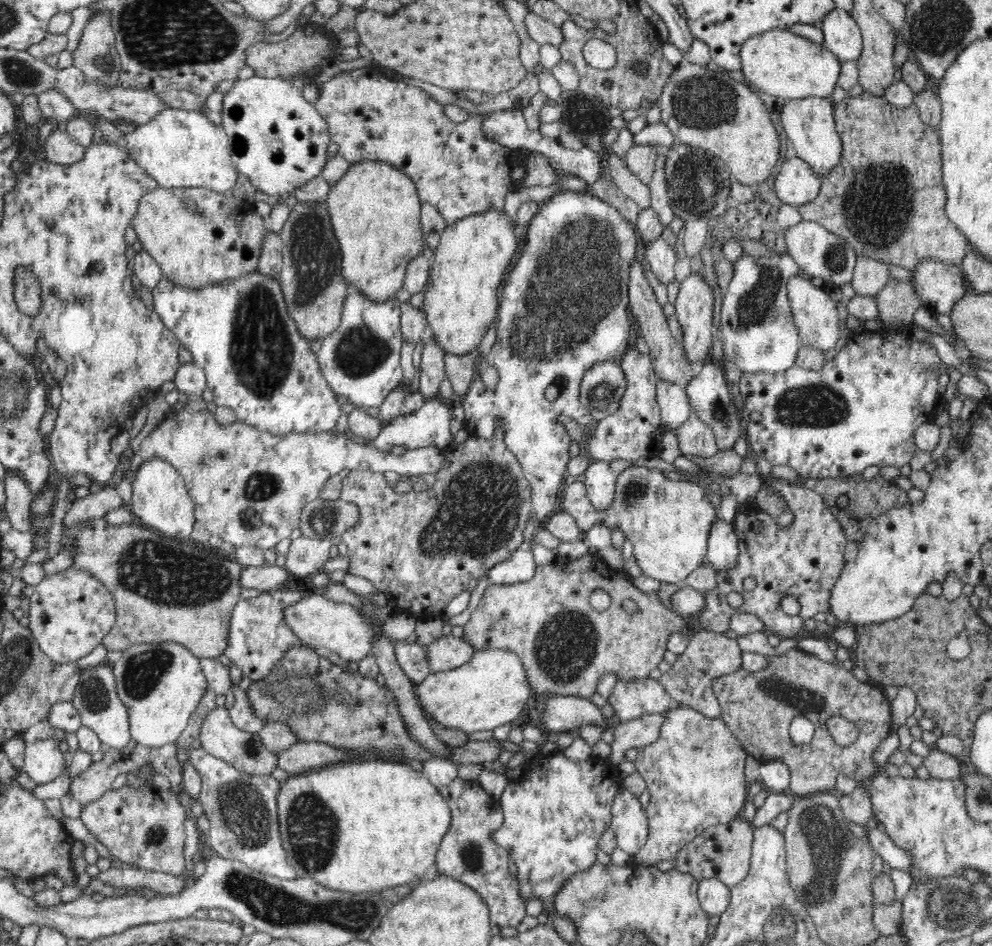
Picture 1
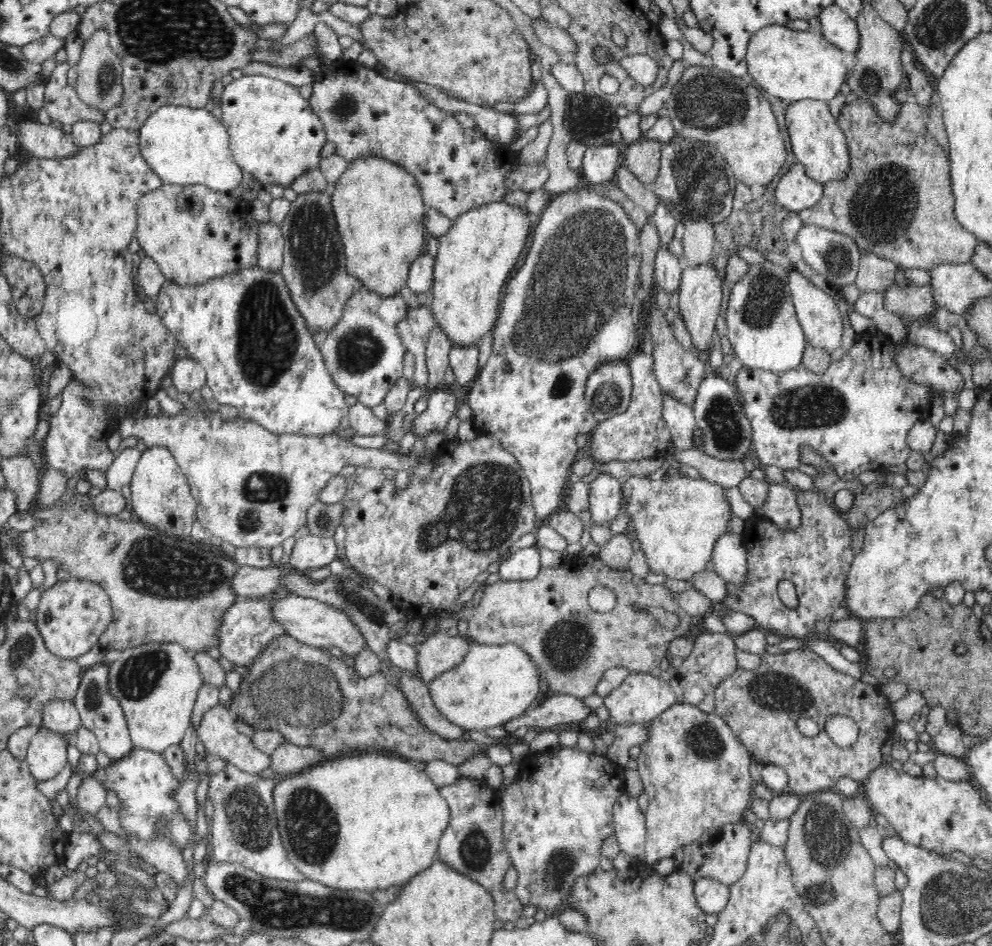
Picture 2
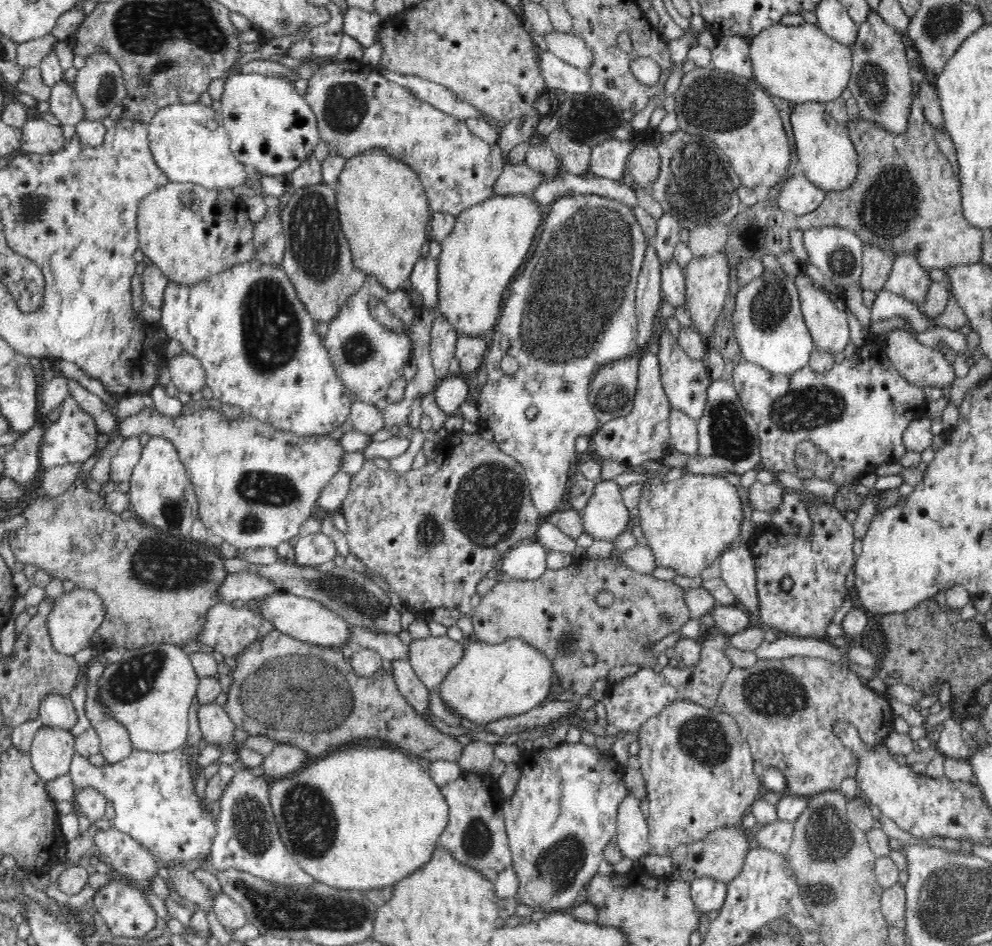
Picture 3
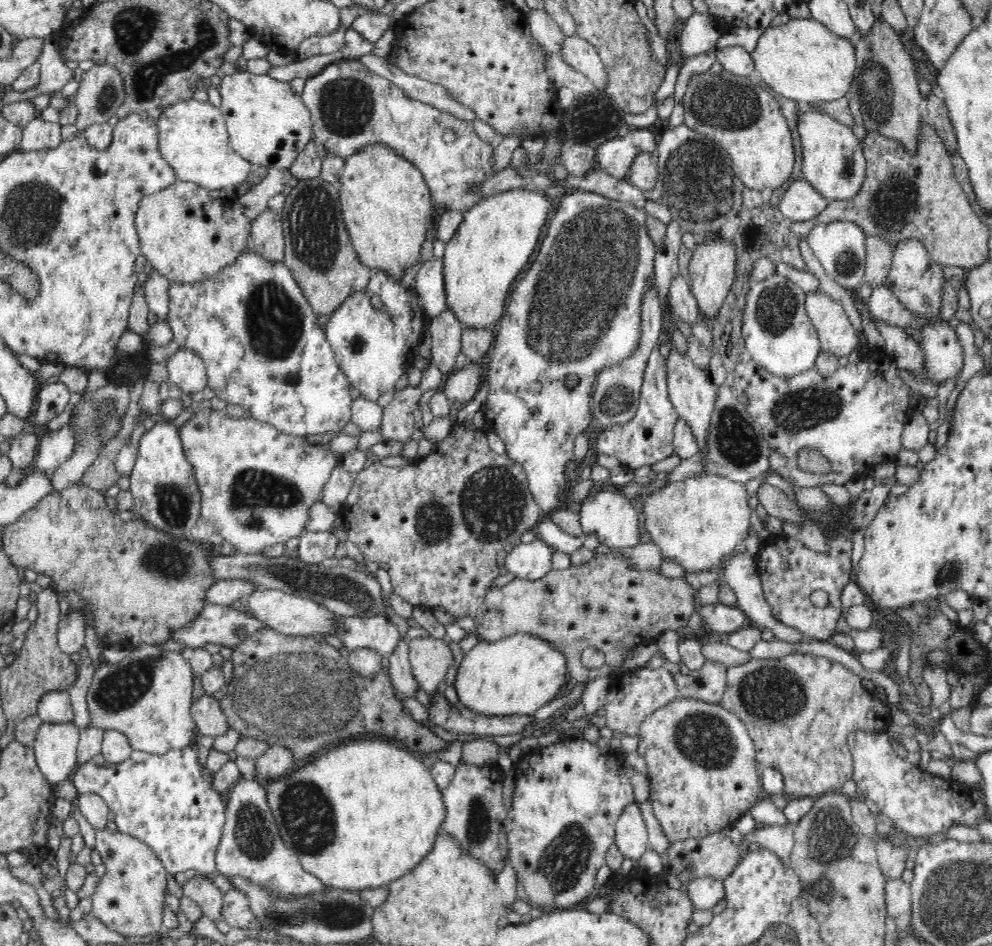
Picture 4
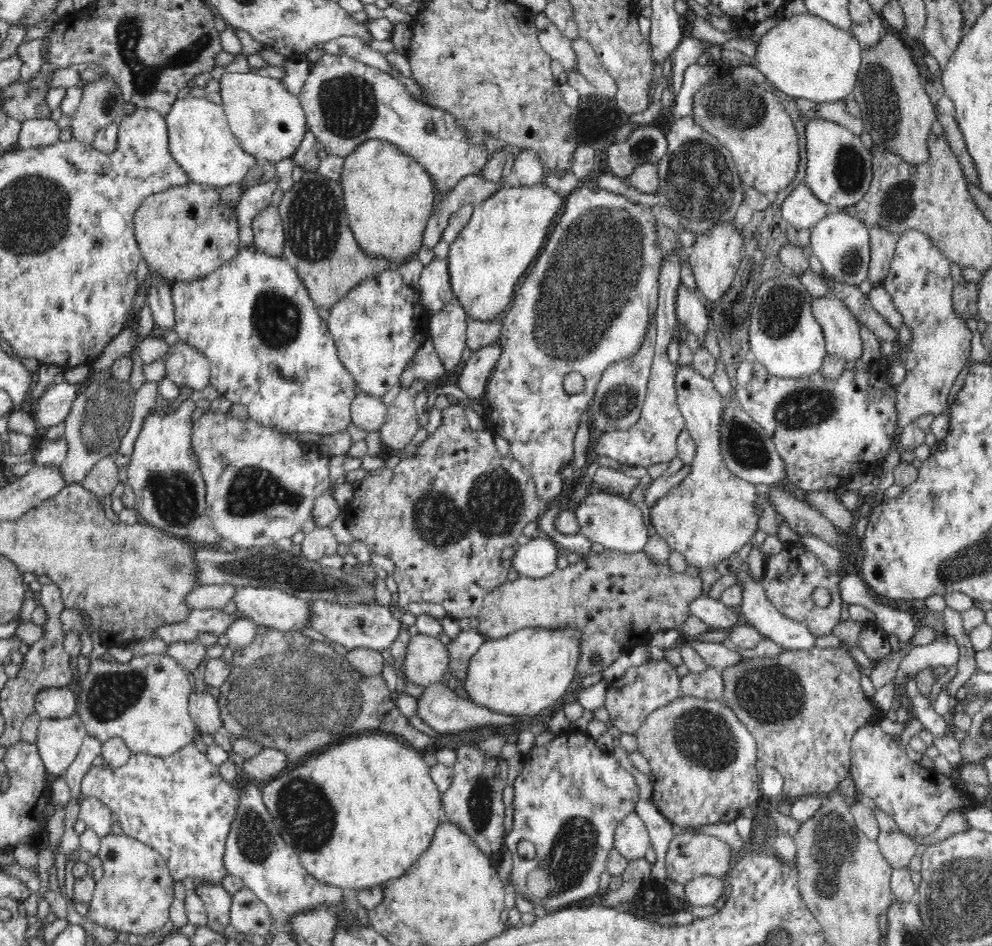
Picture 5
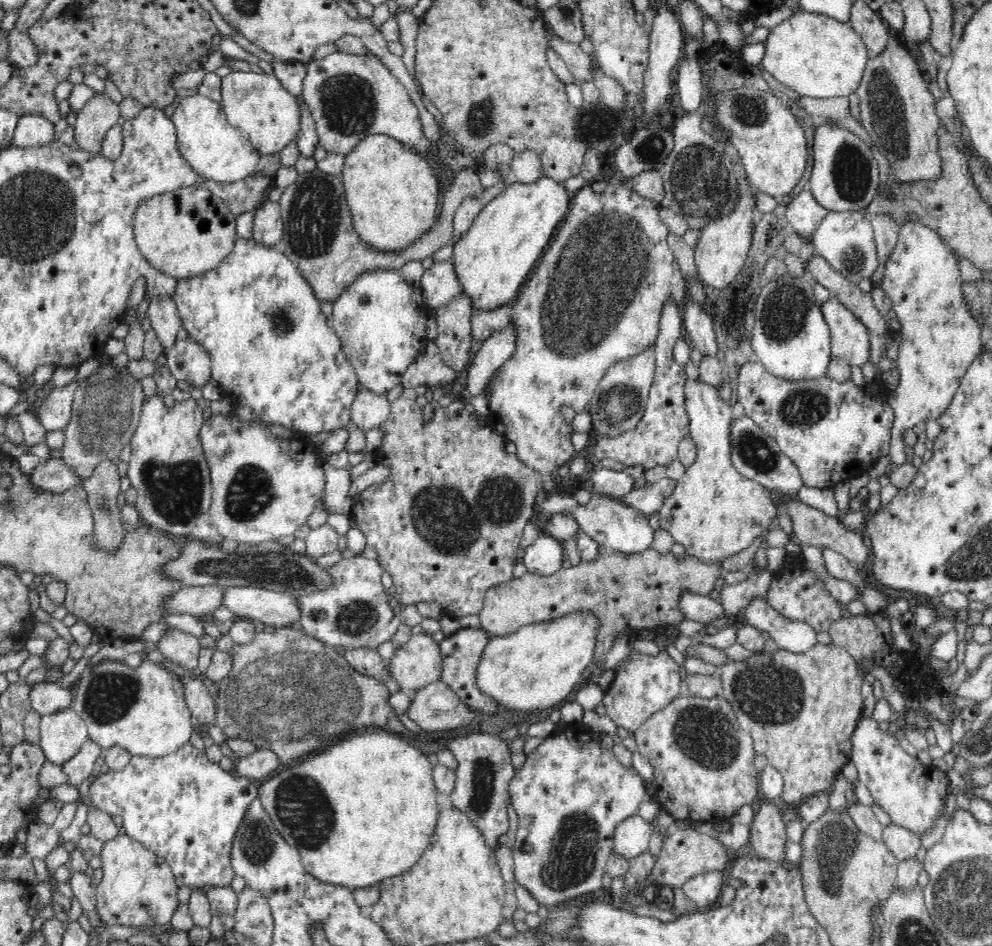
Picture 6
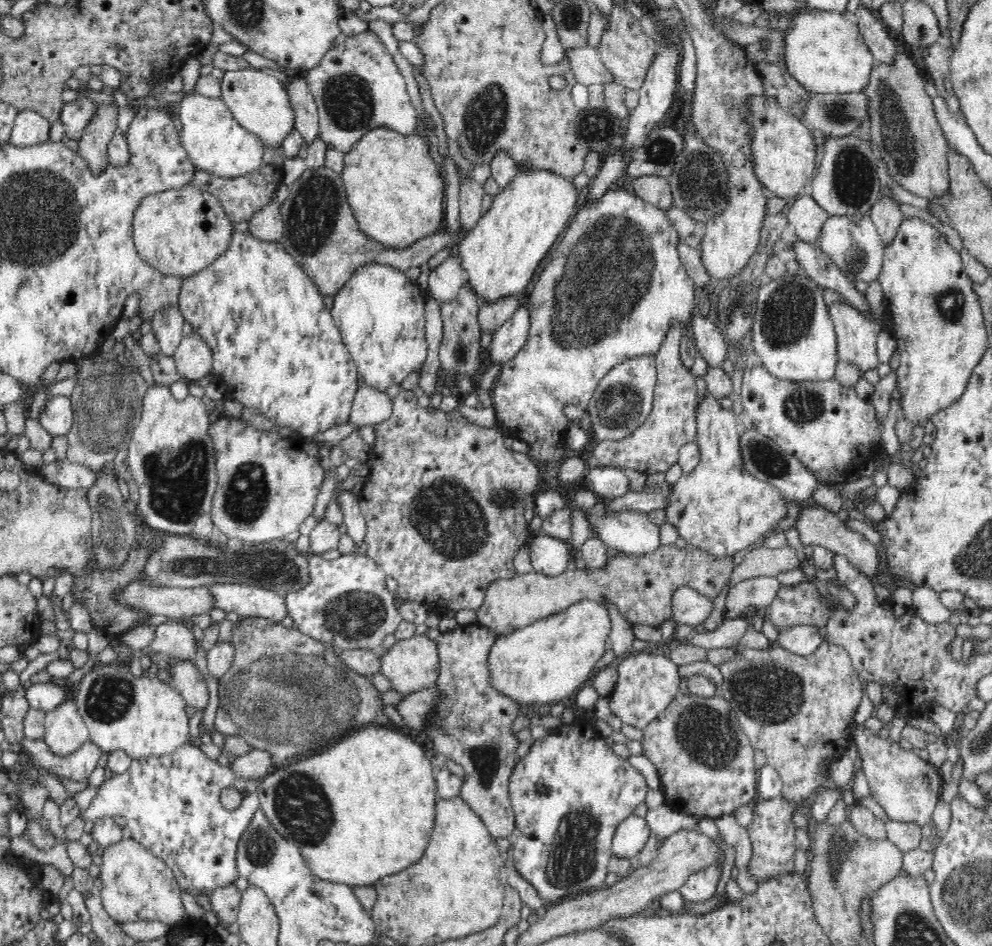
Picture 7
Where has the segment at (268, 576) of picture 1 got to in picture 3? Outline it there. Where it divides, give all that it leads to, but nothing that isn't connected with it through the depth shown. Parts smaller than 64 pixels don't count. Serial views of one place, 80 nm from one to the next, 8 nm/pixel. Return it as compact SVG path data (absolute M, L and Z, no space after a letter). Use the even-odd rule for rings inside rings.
M243 571L228 575L228 578L222 582L220 594L222 600L225 600L224 602L231 603L235 600L252 602L275 592L274 585L270 581L266 581L264 577L260 577L258 573Z

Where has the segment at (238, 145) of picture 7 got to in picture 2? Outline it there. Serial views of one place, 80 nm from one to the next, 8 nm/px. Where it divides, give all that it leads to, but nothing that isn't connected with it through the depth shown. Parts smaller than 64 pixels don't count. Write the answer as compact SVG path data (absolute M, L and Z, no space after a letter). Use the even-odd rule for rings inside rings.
M164 106L139 129L139 156L164 185L204 185L218 193L231 192L242 180L242 169L229 149L222 119L205 108Z

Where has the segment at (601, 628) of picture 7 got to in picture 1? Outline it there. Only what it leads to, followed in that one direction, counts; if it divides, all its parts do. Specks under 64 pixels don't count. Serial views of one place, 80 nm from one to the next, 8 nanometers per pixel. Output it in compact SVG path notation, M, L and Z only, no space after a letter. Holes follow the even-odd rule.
M474 649L473 657L465 665L454 670L430 672L426 677L415 685L419 708L425 718L438 721L442 729L462 730L466 734L494 730L496 726L511 723L533 697L522 661L508 649Z

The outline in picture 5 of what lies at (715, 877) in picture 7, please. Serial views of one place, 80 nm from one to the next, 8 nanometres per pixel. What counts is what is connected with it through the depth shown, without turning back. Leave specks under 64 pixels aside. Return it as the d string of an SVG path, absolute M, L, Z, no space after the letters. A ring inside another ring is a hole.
M698 875L684 885L685 898L694 907L713 906L725 892L724 879L710 875Z

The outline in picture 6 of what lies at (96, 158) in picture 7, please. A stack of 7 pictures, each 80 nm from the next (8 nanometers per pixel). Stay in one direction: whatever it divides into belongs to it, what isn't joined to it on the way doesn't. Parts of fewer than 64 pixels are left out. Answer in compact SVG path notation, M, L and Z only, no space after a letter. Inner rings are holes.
M106 92L96 93L78 111L74 126L75 142L86 152L100 154L106 134L117 124L120 116L119 104L111 100Z

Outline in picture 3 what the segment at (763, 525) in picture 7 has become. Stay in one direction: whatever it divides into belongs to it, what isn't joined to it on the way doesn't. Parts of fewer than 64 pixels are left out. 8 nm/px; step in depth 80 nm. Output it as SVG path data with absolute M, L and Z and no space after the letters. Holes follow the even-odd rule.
M657 324L657 342L660 344L658 352L658 365L660 365L660 379L665 390L665 394L673 408L677 408L695 421L702 418L704 414L704 404L706 404L706 390L710 386L711 378L706 376L707 367L701 360L694 360L686 355L686 352L680 347L677 338L675 338L667 327ZM715 475L700 476L698 484L642 484L642 500L637 506L640 512L640 528L644 532L648 547L651 548L655 562L661 568L672 568L678 576L694 578L719 558L727 548L738 541L740 526L744 520L742 497L736 485L732 485L724 477Z

